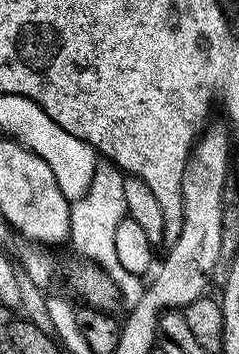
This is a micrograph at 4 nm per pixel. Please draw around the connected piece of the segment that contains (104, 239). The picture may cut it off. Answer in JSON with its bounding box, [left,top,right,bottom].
[69,162,145,306]

